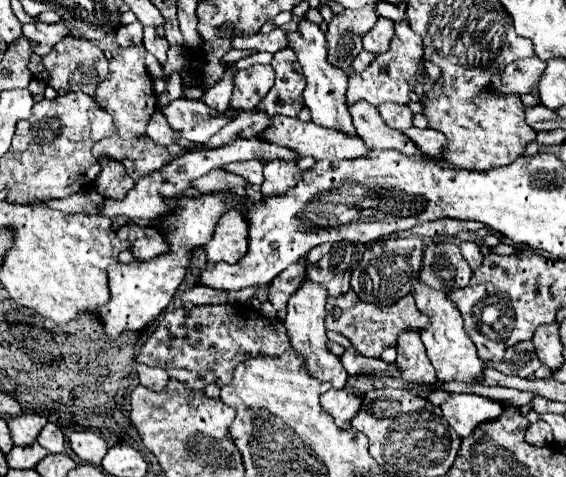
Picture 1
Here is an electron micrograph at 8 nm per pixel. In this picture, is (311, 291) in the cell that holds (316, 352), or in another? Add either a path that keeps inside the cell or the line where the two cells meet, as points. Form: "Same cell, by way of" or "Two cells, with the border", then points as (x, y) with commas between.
Same cell, by way of (315, 313)

